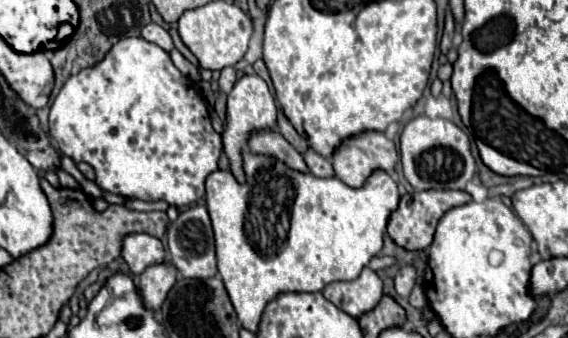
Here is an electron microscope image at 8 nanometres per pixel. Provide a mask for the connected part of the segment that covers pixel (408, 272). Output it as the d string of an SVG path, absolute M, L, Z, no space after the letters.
M402 265L398 275L394 277L394 287L396 287L396 293L400 297L408 297L412 287L414 287L414 281L416 281L416 271L412 265Z

